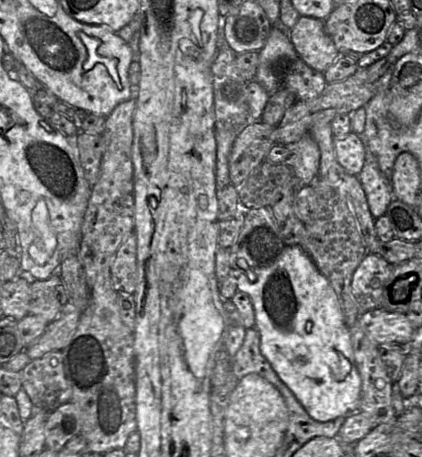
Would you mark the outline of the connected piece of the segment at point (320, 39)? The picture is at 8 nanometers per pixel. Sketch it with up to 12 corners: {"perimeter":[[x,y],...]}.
{"perimeter":[[300,16],[289,37],[324,73],[341,55],[322,20]]}

